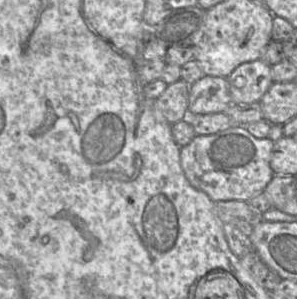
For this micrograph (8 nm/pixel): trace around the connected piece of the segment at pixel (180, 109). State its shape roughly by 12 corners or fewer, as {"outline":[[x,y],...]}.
{"outline":[[180,79],[156,99],[169,124],[187,118],[190,85]]}

